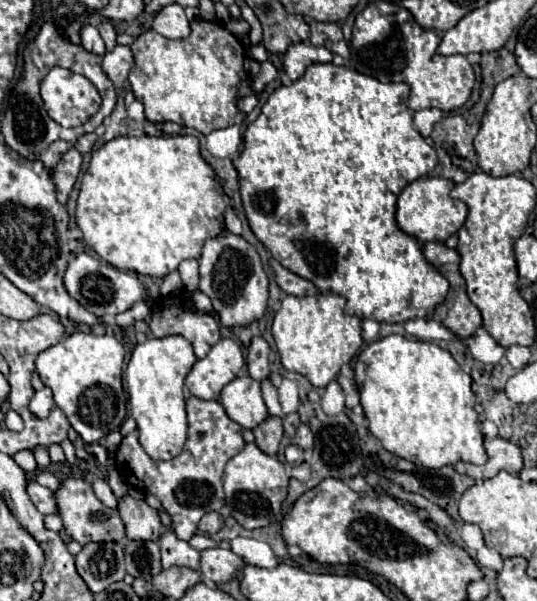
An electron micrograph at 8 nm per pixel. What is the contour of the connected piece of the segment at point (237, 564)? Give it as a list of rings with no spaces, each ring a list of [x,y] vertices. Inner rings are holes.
[[[209,548],[201,552],[203,578],[213,584],[225,584],[233,580],[241,572],[243,566],[245,566],[245,560],[237,556],[233,550]]]

